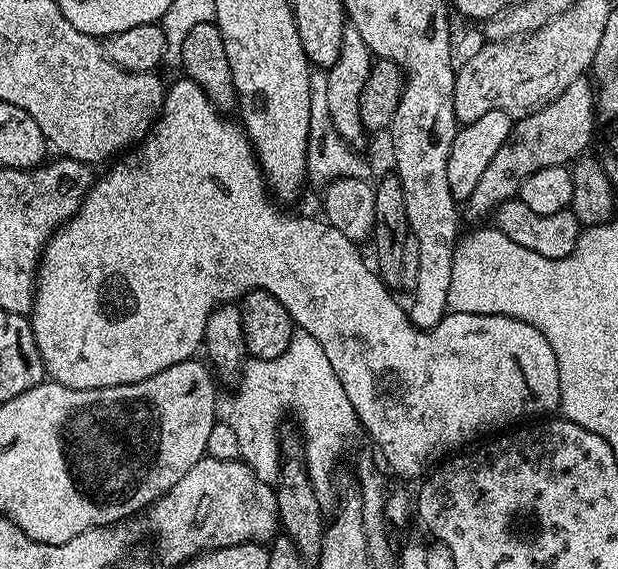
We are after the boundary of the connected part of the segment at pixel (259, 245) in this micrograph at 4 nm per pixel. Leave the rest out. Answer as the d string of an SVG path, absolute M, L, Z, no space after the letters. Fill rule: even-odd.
M180 76L173 86L169 85L165 89L164 109L156 119L156 125L152 127L148 137L135 148L129 149L119 160L113 161L107 167L109 170L101 178L99 175L93 181L87 196L84 197L84 203L80 205L75 216L48 239L36 272L36 297L32 300L30 321L34 340L38 344L38 352L42 356L45 375L51 381L70 388L89 390L146 380L174 364L189 361L195 355L192 353L201 349L206 332L206 320L210 320L216 307L239 303L251 290L265 290L278 300L278 304L282 304L282 308L286 308L286 312L299 329L314 336L314 340L322 344L322 352L326 352L334 373L338 376L338 380L342 380L342 388L346 388L346 396L350 396L350 404L354 408L356 421L362 427L363 433L365 430L372 437L373 444L388 461L389 468L404 478L412 478L420 473L423 475L433 464L467 447L469 445L467 442L471 438L476 438L487 430L499 431L504 428L499 426L504 426L507 422L516 422L520 417L528 418L531 414L544 414L547 410L555 411L559 407L558 360L554 356L554 348L550 348L546 336L542 336L538 328L517 318L497 314L449 312L434 328L419 330L408 318L407 309L396 303L396 298L392 295L395 293L380 279L379 274L369 263L368 266L364 263L363 256L356 251L359 250L357 243L342 236L342 232L338 232L338 228L331 226L327 220L321 220L319 217L295 218L294 215L279 210L284 208L274 201L268 183L264 181L264 174L260 171L259 162L256 161L256 151L253 150L252 142L245 134L243 125L236 120L231 122L228 118L231 117L217 110L216 105L206 96L206 92L202 92L202 88L194 84L194 80Z

